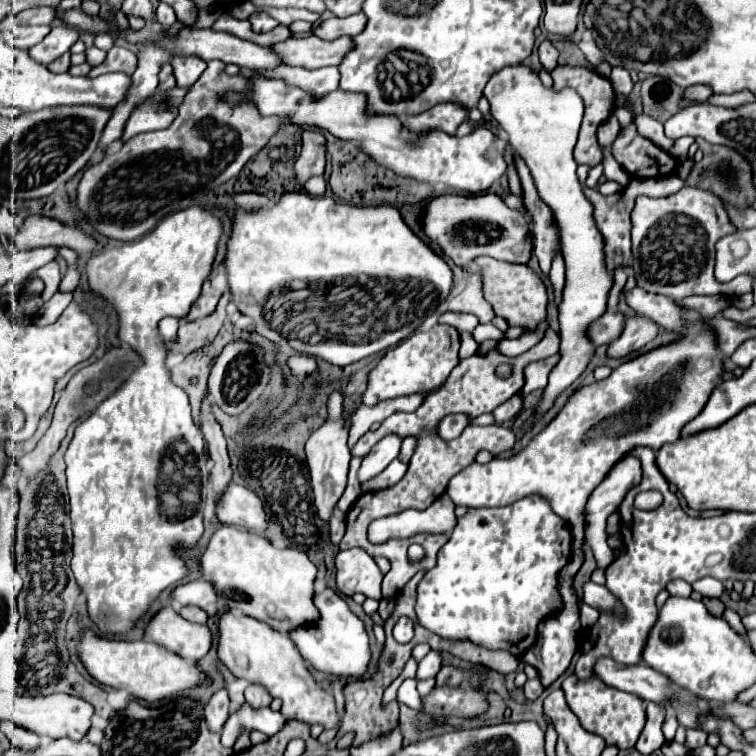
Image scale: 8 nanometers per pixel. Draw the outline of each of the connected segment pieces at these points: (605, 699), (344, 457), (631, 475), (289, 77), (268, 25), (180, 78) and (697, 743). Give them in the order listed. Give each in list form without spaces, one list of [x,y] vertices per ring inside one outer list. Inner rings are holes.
[[[574,673],[568,675],[563,681],[563,692],[569,708],[577,714],[585,730],[599,734],[601,738],[605,738],[607,744],[615,744],[621,750],[635,746],[645,726],[645,710],[639,698],[633,698],[633,694],[625,694],[621,690],[613,690],[605,686],[599,678],[595,678],[593,682],[577,682],[577,676]]]
[[[333,392],[329,398],[329,418],[327,422],[317,428],[311,438],[307,440],[305,452],[307,452],[307,466],[311,472],[311,488],[315,494],[315,506],[317,514],[323,522],[329,522],[333,508],[337,506],[339,498],[345,492],[347,486],[347,472],[349,472],[349,460],[351,450],[347,448],[347,428],[343,426],[343,396],[339,392]]]
[[[629,456],[625,460],[621,460],[607,476],[605,480],[593,490],[589,502],[587,502],[587,508],[585,508],[585,518],[587,518],[587,530],[585,530],[585,542],[593,548],[593,554],[597,558],[597,566],[609,566],[611,560],[613,560],[613,550],[607,546],[607,532],[605,532],[605,526],[607,526],[607,518],[619,510],[619,504],[623,502],[625,494],[633,488],[633,486],[639,486],[641,482],[641,460],[635,458],[635,456]]]
[[[279,66],[277,70],[263,70],[263,76],[267,78],[281,78],[287,84],[295,84],[305,92],[311,92],[315,96],[323,96],[331,90],[339,88],[339,68],[319,68],[319,70],[307,70],[307,68],[295,68],[295,66]]]
[[[259,12],[259,14],[253,14],[251,18],[249,18],[249,22],[251,22],[251,26],[253,26],[253,30],[255,32],[269,32],[269,30],[273,30],[279,22],[277,20],[273,20],[269,14],[265,14],[265,12]]]
[[[175,56],[171,66],[179,88],[189,88],[193,82],[197,82],[199,74],[207,68],[207,64],[199,56]]]
[[[687,730],[687,742],[689,748],[701,748],[707,744],[707,732],[703,730]]]

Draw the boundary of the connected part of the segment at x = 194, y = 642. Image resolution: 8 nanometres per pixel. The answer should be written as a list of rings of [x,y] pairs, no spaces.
[[[173,608],[159,610],[147,626],[147,636],[189,660],[201,660],[213,646],[213,632],[207,624],[185,620]]]

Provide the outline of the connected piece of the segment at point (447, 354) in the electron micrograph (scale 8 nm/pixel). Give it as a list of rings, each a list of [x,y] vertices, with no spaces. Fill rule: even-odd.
[[[437,324],[429,332],[405,338],[405,342],[387,350],[377,368],[369,374],[369,384],[363,394],[363,404],[373,406],[387,398],[409,396],[415,392],[429,392],[441,386],[449,378],[451,370],[459,364],[457,352],[459,352],[459,332],[447,324]]]

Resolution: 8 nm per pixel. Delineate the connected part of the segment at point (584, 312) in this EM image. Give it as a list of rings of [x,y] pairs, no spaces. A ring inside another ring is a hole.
[[[511,66],[493,74],[483,90],[483,96],[491,102],[493,118],[509,134],[509,144],[521,154],[527,168],[531,170],[539,198],[551,208],[559,230],[561,254],[567,264],[567,280],[559,304],[561,358],[549,374],[549,382],[543,388],[537,408],[523,424],[523,432],[529,432],[545,416],[545,412],[553,408],[555,400],[589,366],[595,354],[595,344],[589,340],[589,326],[607,310],[607,294],[613,286],[613,272],[605,264],[605,242],[595,224],[593,204],[585,198],[583,186],[575,174],[577,162],[573,158],[573,148],[583,118],[581,96],[577,96],[571,88],[561,92],[545,88],[539,76],[525,66]]]

